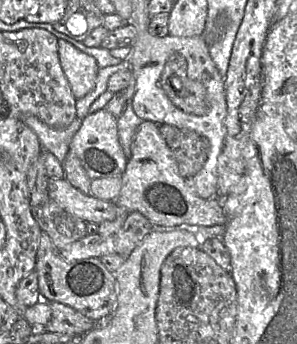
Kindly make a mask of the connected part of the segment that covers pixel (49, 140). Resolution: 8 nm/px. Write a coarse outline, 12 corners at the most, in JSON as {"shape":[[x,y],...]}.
{"shape":[[35,116],[20,118],[37,135],[42,150],[62,163],[82,119],[55,129]]}

